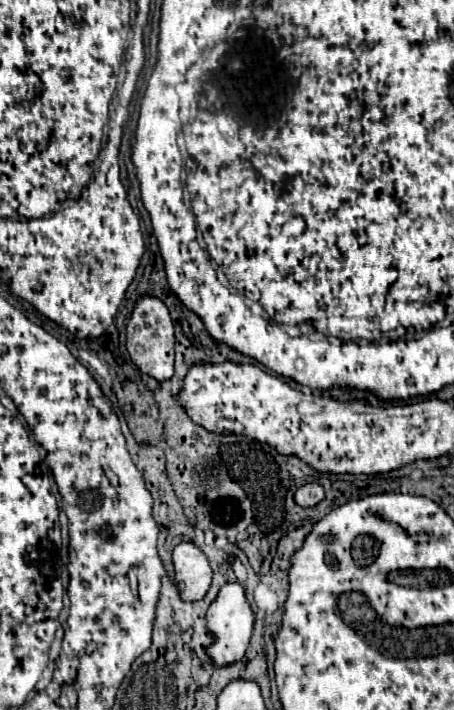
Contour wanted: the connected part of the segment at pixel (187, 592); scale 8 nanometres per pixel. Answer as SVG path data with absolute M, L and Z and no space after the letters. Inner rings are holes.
M180 543L172 553L178 593L184 601L202 599L212 583L212 567L202 549L194 543Z

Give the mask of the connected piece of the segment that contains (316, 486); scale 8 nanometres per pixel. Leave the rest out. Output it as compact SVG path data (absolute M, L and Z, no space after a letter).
M308 483L308 485L302 485L296 495L294 495L296 503L300 507L314 507L318 505L322 499L324 499L324 487L320 483Z

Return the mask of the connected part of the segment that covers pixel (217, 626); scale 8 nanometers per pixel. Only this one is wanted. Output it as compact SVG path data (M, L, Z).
M226 583L216 601L210 605L208 613L206 613L206 625L208 625L208 631L212 633L214 637L214 643L208 647L208 655L212 657L212 661L216 665L230 665L230 663L236 663L244 657L248 645L250 645L250 637L252 637L252 629L254 629L254 621L256 621L256 615L250 607L250 603L246 601L246 589L242 583Z

